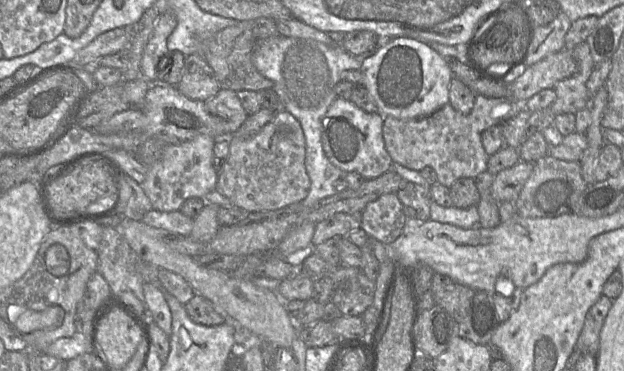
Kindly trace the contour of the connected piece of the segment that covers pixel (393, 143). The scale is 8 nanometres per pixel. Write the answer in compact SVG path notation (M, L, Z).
M476 95L473 109L467 115L455 110L450 103L447 103L440 110L426 117L398 119L386 116L383 121L385 147L394 162L408 169L420 171L425 167L432 167L436 171L438 183L450 188L459 178L474 179L480 173L487 171L490 156L483 147L482 133L492 126L501 125L513 118L522 108L523 105L512 98L488 98Z

